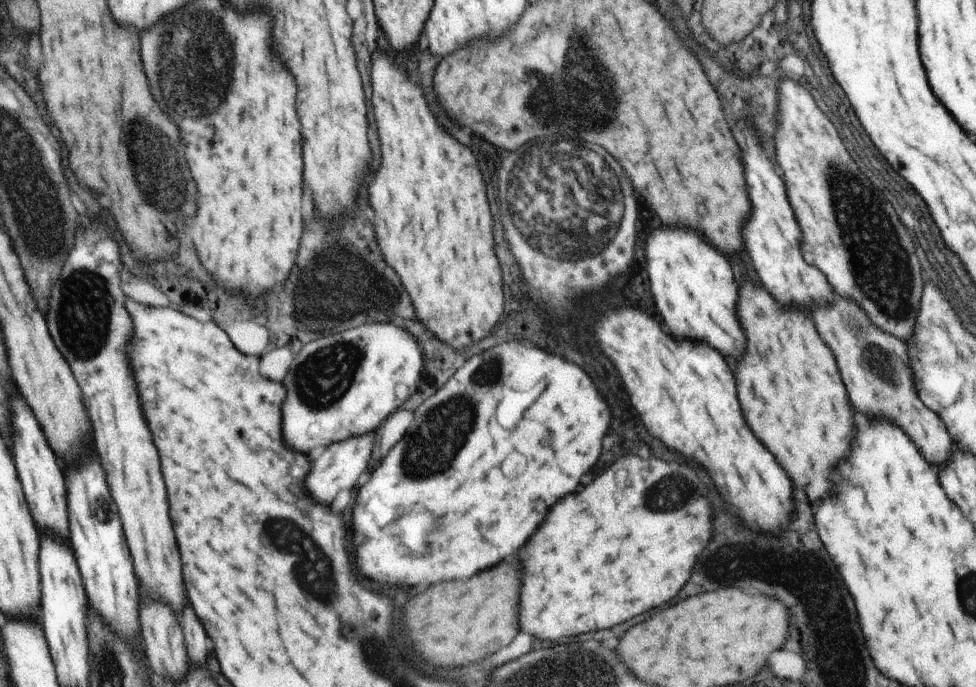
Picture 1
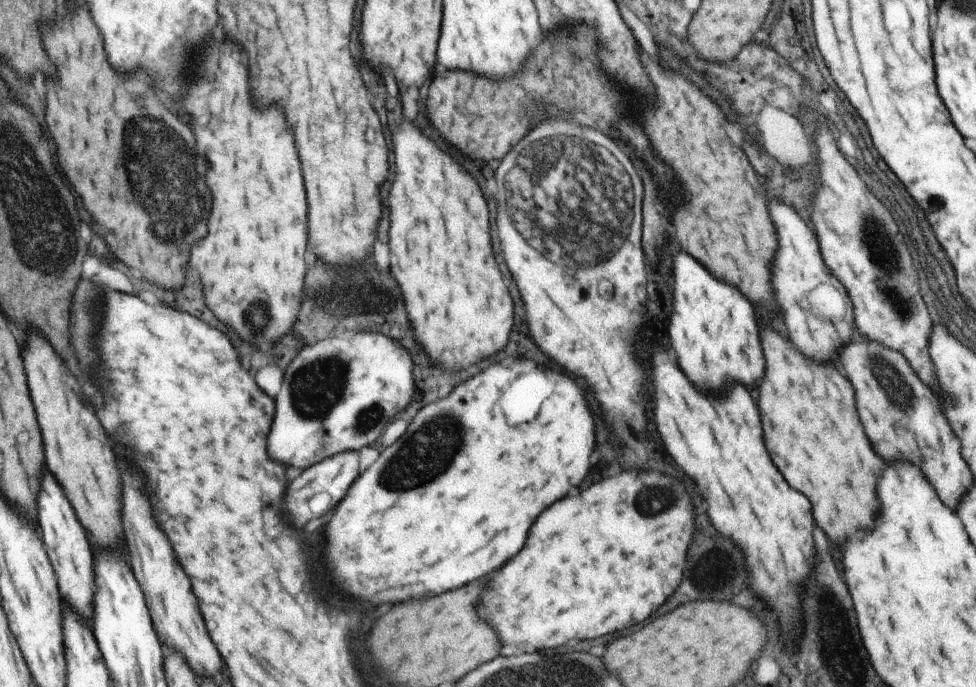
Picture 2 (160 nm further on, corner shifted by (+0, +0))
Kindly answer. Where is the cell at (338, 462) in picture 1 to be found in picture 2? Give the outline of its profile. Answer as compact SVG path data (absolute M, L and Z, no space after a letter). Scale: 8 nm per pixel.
M344 451L334 456L325 458L323 461L304 470L298 478L294 478L288 484L288 492L284 496L284 514L286 524L294 524L296 528L302 528L310 520L316 520L324 516L328 510L332 510L348 492L352 482L358 478L358 453L359 451Z

